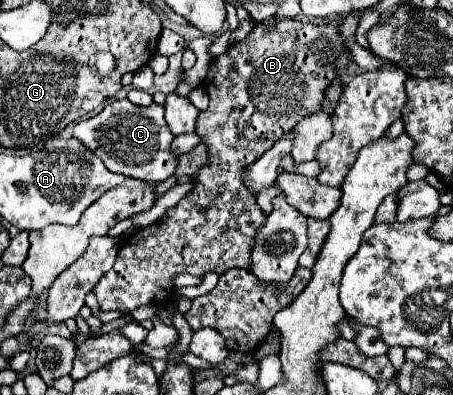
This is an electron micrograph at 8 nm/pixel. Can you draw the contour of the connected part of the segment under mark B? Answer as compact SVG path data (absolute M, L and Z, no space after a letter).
M282 19L282 21L278 21L278 23L272 25L272 27L266 27L264 23L258 23L258 25L246 35L246 39L242 39L242 41L236 43L236 45L230 45L226 53L222 53L222 55L218 55L218 57L212 59L212 63L210 63L210 79L208 79L208 75L206 75L206 79L202 81L202 87L204 87L204 89L208 91L208 95L210 95L210 107L200 113L200 117L198 117L198 127L196 127L198 135L200 135L204 141L208 141L208 163L194 175L194 179L196 179L194 189L192 189L174 209L170 209L170 211L168 211L164 217L160 217L154 225L148 225L148 227L136 231L134 237L130 235L130 237L120 245L114 267L112 267L108 273L104 273L102 279L98 281L98 285L94 287L94 293L96 293L96 297L98 297L98 303L100 303L100 309L102 309L102 311L128 311L128 309L136 309L136 307L140 307L140 305L156 305L156 307L158 307L158 305L164 305L162 301L166 301L170 295L174 295L172 279L174 279L174 275L178 275L178 273L190 273L190 275L194 275L194 277L204 279L206 273L222 275L224 271L228 271L228 269L232 269L232 267L242 267L242 269L248 269L248 267L250 267L250 249L252 249L252 243L254 243L252 239L254 239L256 229L264 223L264 213L258 209L254 197L246 197L246 193L242 193L242 169L246 169L246 165L254 163L254 159L258 159L258 157L260 157L264 151L268 151L284 133L288 133L288 131L296 125L298 117L304 117L306 113L314 113L314 109L320 109L322 99L324 99L324 89L330 85L330 81L332 81L336 75L340 75L340 73L346 69L348 57L350 57L350 55L348 55L346 43L342 41L342 35L338 33L338 29L336 29L334 25L304 25L304 23L296 21L296 19Z

